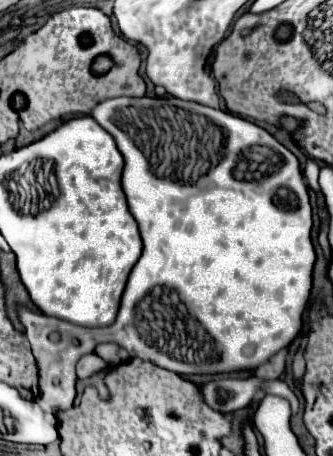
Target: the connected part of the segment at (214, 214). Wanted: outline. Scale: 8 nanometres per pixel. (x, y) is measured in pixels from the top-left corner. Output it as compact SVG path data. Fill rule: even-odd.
M148 96L112 98L112 100L104 100L102 104L98 104L90 116L96 118L98 124L102 124L102 128L106 128L114 136L118 150L124 156L126 166L122 172L122 188L124 188L126 198L130 200L130 212L140 226L144 250L142 250L140 260L136 262L136 266L130 272L130 278L128 278L128 284L126 284L126 290L122 296L122 304L120 304L120 314L118 314L116 322L106 326L106 328L80 328L80 326L74 326L74 324L64 322L60 318L36 314L30 308L26 308L24 304L16 304L18 320L26 328L26 336L30 340L32 352L34 352L34 358L36 358L36 364L40 370L40 408L44 412L50 412L50 414L58 414L62 410L72 408L72 402L76 396L76 388L74 388L74 384L76 384L76 362L80 360L80 356L90 354L102 342L120 344L122 348L128 350L128 354L132 358L150 360L156 366L162 366L162 368L172 370L176 374L222 374L222 372L234 372L234 370L250 370L250 368L256 368L258 364L266 362L278 350L286 348L302 328L302 314L304 314L304 308L306 308L306 302L310 296L312 268L314 268L314 260L316 260L314 246L310 240L310 230L312 230L310 196L308 196L308 186L306 186L306 180L302 176L298 158L290 150L286 150L264 128L260 128L248 120L242 120L230 112L208 108L208 106L202 106L198 102L178 100L174 96L164 96L164 98L148 98ZM54 330L62 332L60 342L48 340L48 334Z

